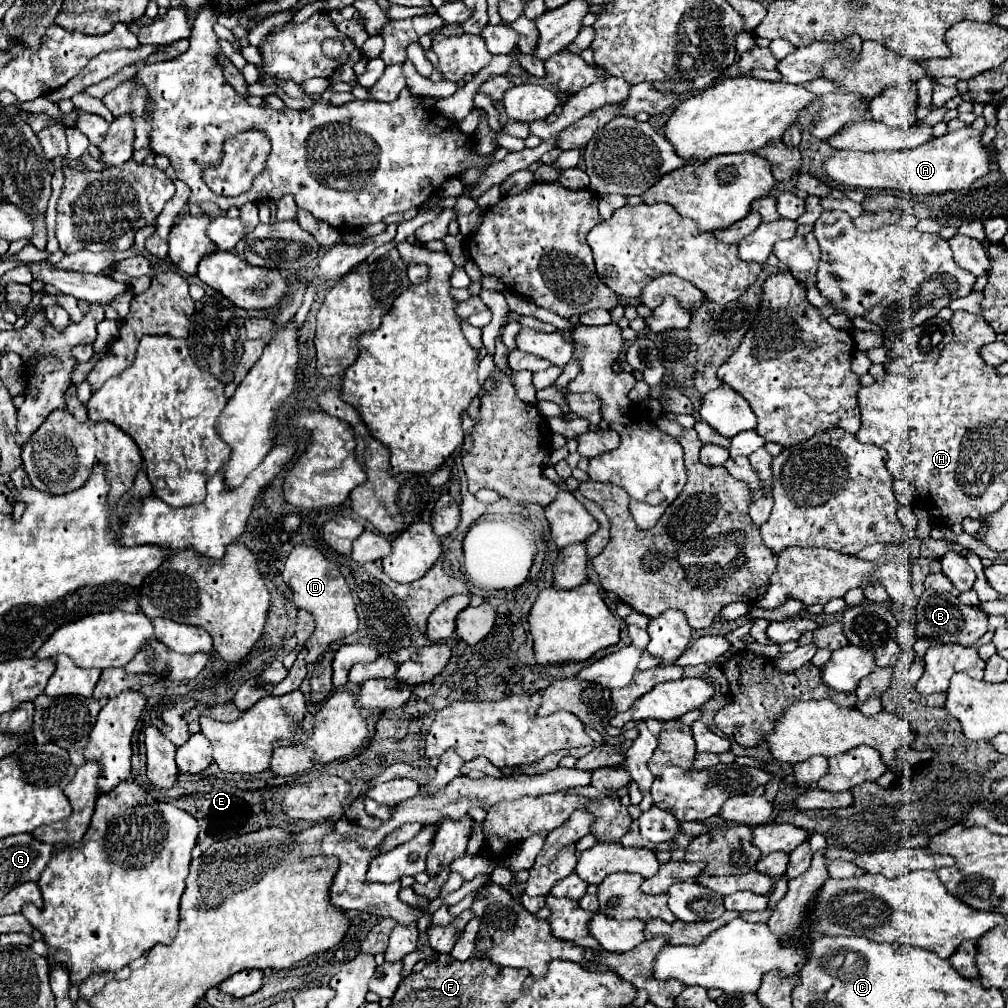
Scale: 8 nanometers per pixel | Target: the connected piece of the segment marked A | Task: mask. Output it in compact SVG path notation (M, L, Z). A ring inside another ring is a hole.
M972 127L948 131L942 137L934 137L928 143L908 151L850 151L836 149L834 155L824 159L826 175L846 187L858 189L902 189L914 195L920 193L944 193L970 187L976 179L990 171L992 155L980 143L980 133Z

